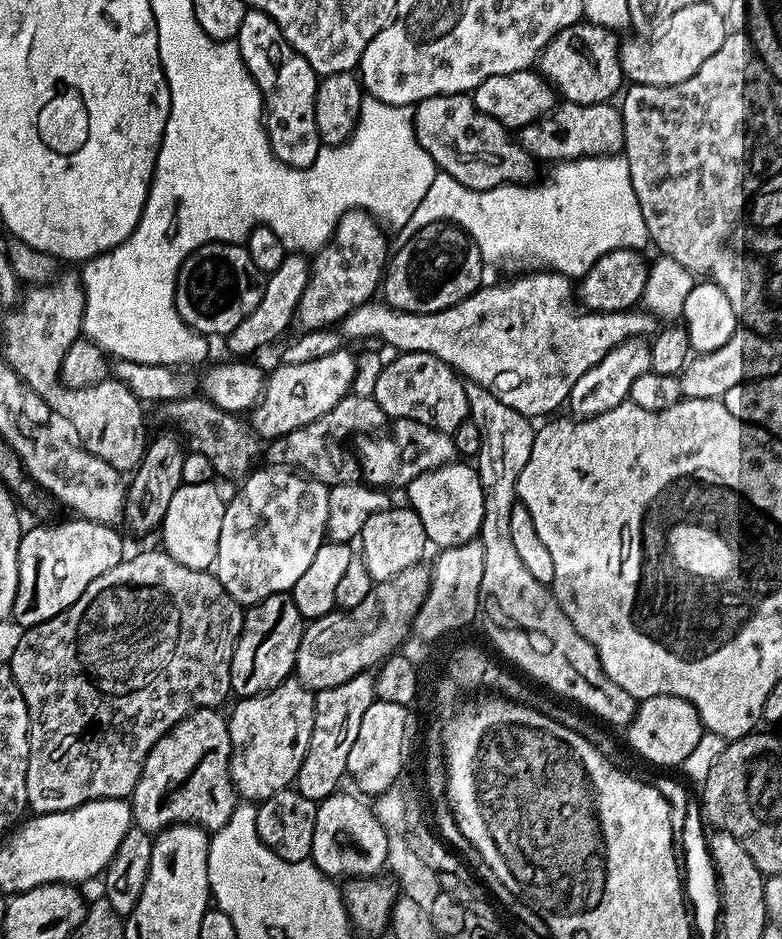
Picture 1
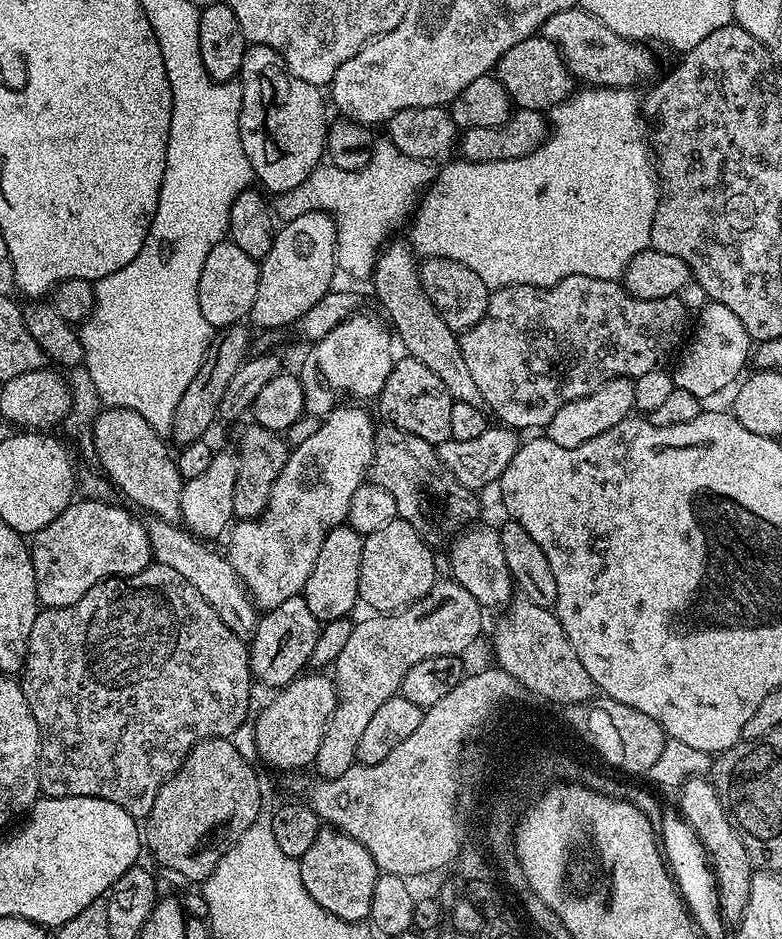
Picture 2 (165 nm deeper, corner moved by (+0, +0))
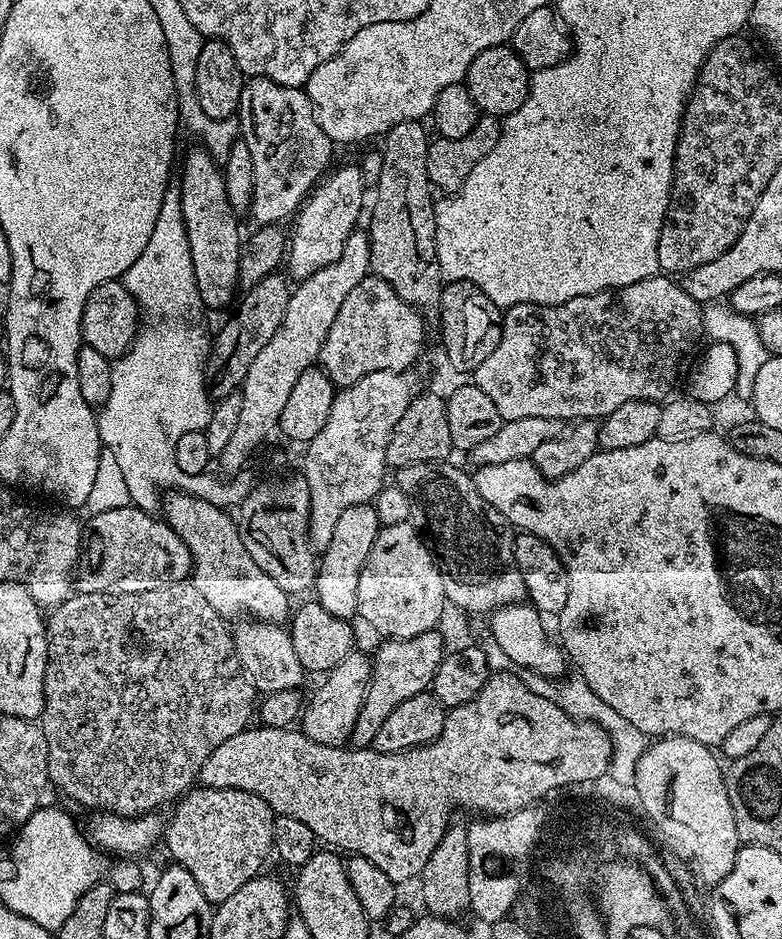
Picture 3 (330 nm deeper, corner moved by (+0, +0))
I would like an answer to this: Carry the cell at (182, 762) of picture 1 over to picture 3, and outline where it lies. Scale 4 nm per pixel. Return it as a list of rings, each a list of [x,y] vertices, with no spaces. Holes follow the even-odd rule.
[[[196,786],[175,805],[175,808],[176,813],[173,814],[172,820],[170,816],[166,824],[166,831],[162,837],[163,847],[168,847],[171,859],[175,863],[190,870],[194,882],[202,886],[202,894],[206,894],[210,903],[215,906],[226,902],[230,894],[242,890],[246,882],[261,875],[263,868],[260,867],[267,862],[268,856],[270,860],[274,852],[272,846],[274,813],[269,804],[258,798],[258,794],[250,794],[246,790]]]

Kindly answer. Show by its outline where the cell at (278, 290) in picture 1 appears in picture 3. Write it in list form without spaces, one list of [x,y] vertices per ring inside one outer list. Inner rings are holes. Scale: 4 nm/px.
[[[352,163],[345,168],[335,168],[327,173],[323,182],[317,183],[312,189],[295,217],[296,229],[291,229],[286,253],[286,272],[293,281],[306,280],[310,274],[322,270],[322,266],[338,262],[338,258],[342,258],[346,238],[350,238],[350,234],[357,231],[356,219],[359,218],[360,211],[363,208],[365,211],[366,189],[359,167]]]

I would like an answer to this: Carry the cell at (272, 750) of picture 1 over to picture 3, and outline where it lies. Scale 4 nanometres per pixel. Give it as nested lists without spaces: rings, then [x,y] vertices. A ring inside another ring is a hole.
[[[353,650],[351,654],[343,660],[338,667],[332,669],[327,673],[324,685],[317,690],[310,699],[307,701],[306,707],[302,712],[302,730],[311,740],[318,742],[322,746],[334,746],[335,748],[345,747],[352,739],[352,731],[354,724],[358,722],[358,714],[362,710],[362,702],[368,693],[368,683],[372,681],[372,660],[361,650]]]

